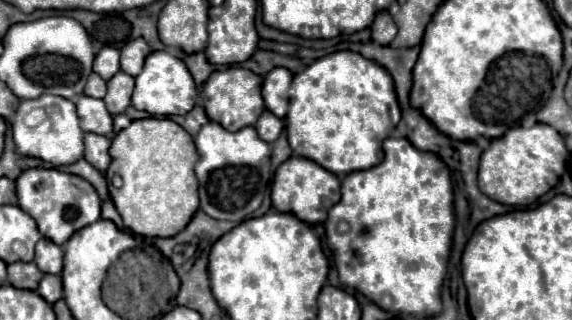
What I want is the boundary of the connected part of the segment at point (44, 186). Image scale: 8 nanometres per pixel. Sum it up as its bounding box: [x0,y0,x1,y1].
[17,168,101,244]

